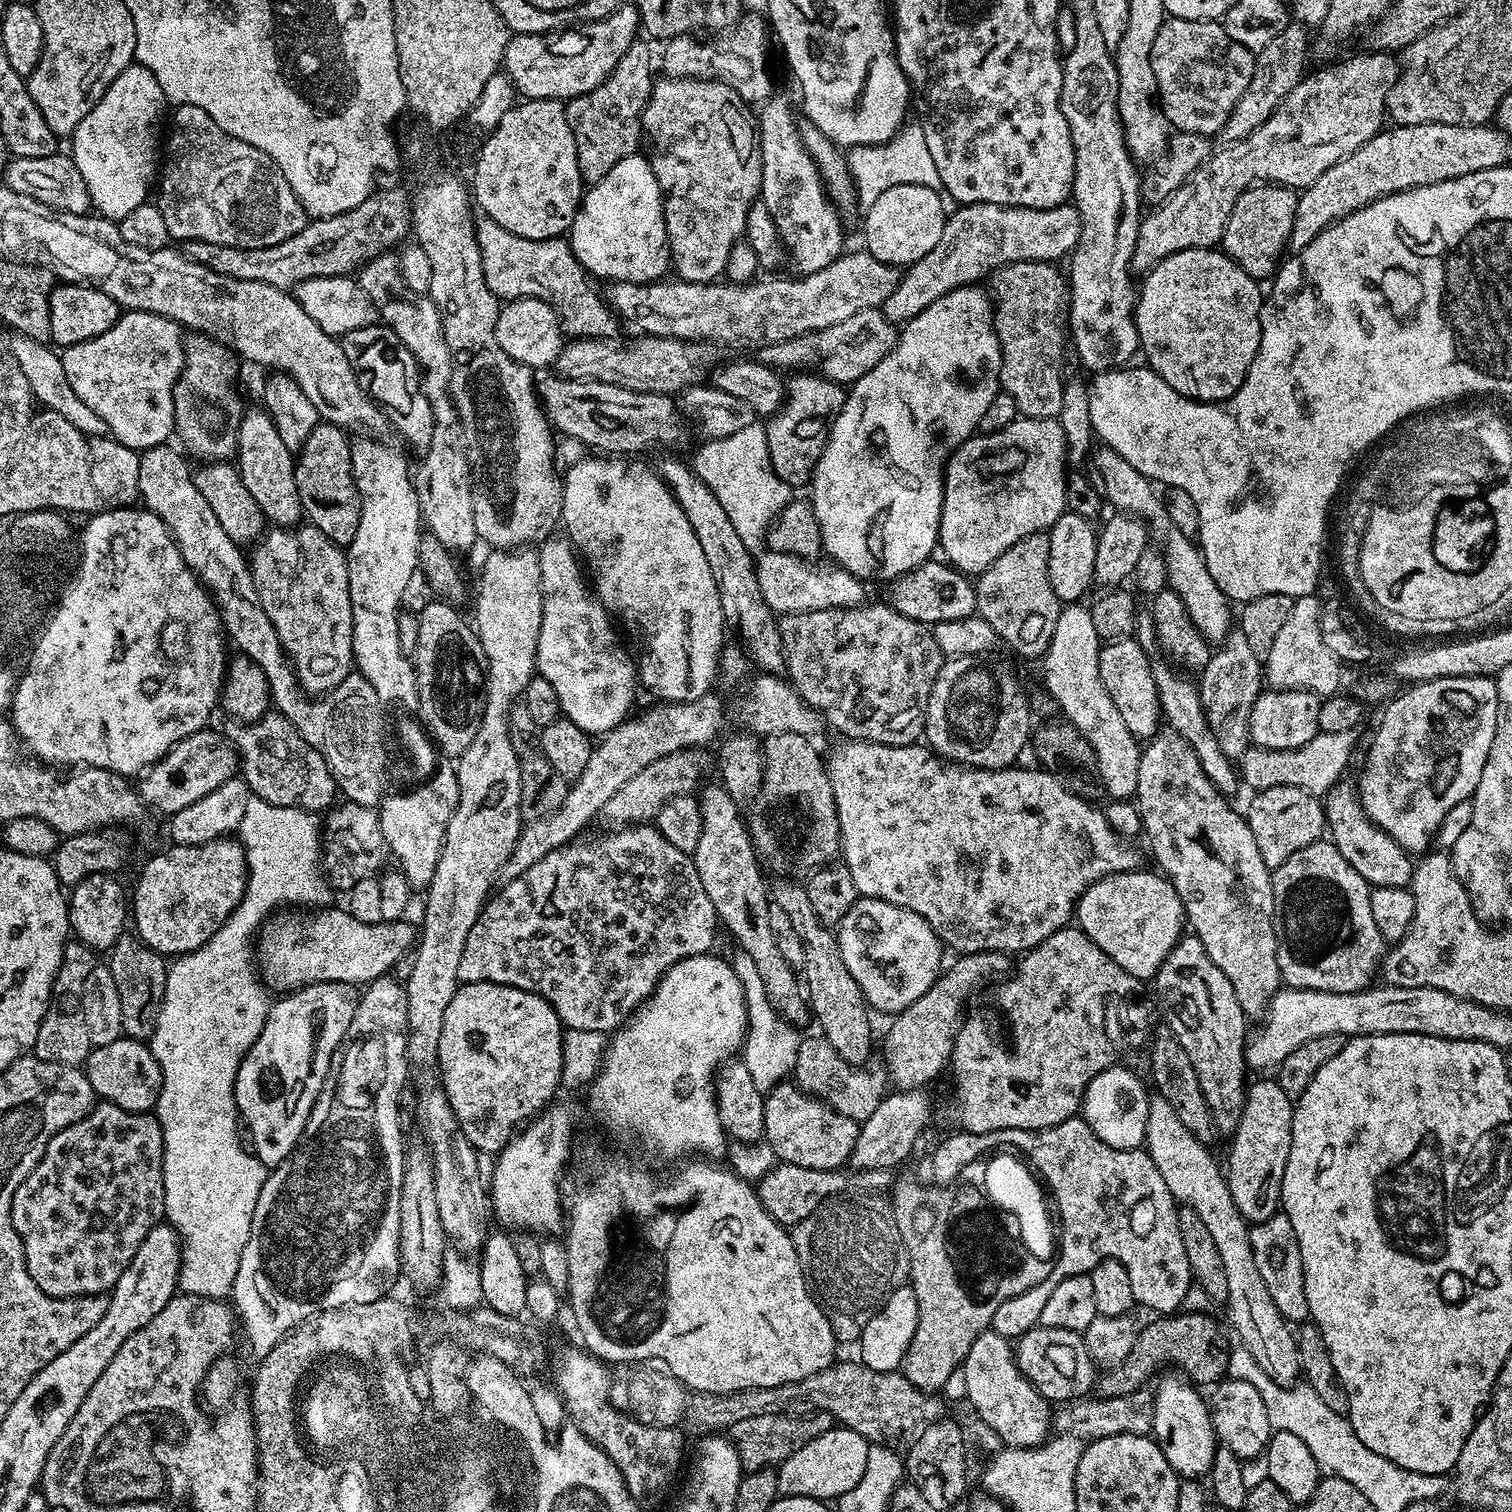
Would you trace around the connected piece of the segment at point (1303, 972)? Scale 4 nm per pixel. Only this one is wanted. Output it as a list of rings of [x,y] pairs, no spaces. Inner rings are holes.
[[[1327,839],[1315,840],[1310,846],[1302,846],[1298,854],[1290,854],[1282,866],[1278,866],[1272,872],[1272,889],[1274,890],[1274,930],[1276,931],[1276,945],[1278,946],[1278,966],[1280,967],[1280,979],[1287,987],[1312,990],[1314,992],[1333,992],[1334,994],[1350,994],[1351,992],[1363,992],[1365,988],[1377,979],[1382,968],[1382,961],[1386,955],[1386,942],[1382,934],[1378,934],[1378,925],[1374,923],[1374,913],[1370,910],[1370,885],[1364,881],[1362,874],[1338,854],[1338,850]]]

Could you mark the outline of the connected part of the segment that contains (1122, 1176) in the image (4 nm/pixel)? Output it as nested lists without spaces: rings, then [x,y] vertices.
[[[1073,1118],[1049,1128],[1040,1128],[1037,1132],[1007,1128],[993,1132],[956,1130],[953,1133],[953,1136],[946,1137],[932,1152],[931,1179],[937,1185],[957,1183],[963,1177],[960,1175],[964,1168],[970,1167],[979,1156],[987,1157],[993,1150],[1003,1149],[1003,1144],[1009,1144],[1009,1149],[1026,1157],[1027,1163],[1035,1169],[1039,1179],[1046,1185],[1051,1199],[1056,1199],[1060,1224],[1064,1227],[1058,1232],[1058,1255],[1051,1261],[1050,1274],[1042,1278],[1038,1286],[1002,1302],[1002,1306],[994,1310],[991,1331],[1002,1334],[1010,1342],[1015,1341],[1040,1324],[1042,1309],[1045,1308],[1050,1294],[1054,1294],[1058,1282],[1066,1282],[1066,1278],[1075,1276],[1087,1276],[1094,1270],[1094,1266],[1098,1266],[1098,1262],[1103,1260],[1117,1260],[1122,1262],[1122,1266],[1126,1266],[1126,1274],[1130,1274],[1130,1287],[1134,1289],[1134,1298],[1139,1307],[1149,1308],[1152,1314],[1172,1314],[1183,1305],[1186,1294],[1194,1287],[1194,1281],[1190,1262],[1186,1262],[1182,1234],[1178,1230],[1178,1201],[1170,1194],[1162,1174],[1158,1174],[1158,1166],[1154,1166],[1147,1151],[1128,1151],[1106,1145],[1083,1118]]]

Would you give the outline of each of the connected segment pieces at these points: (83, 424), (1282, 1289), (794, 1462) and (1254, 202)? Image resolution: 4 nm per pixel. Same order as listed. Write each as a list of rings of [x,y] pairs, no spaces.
[[[16,334],[9,339],[8,348],[14,354],[18,366],[22,366],[22,374],[26,374],[26,382],[30,382],[30,390],[37,405],[43,406],[47,411],[62,414],[62,418],[66,418],[70,426],[89,438],[103,436],[108,432],[106,422],[102,422],[102,418],[98,418],[98,414],[94,414],[94,410],[90,410],[90,406],[86,406],[86,402],[82,402],[82,398],[74,394],[70,378],[66,378],[63,359],[57,353],[55,356],[47,343]]]
[[[1283,1210],[1270,1218],[1253,1224],[1250,1227],[1250,1250],[1254,1250],[1254,1262],[1258,1265],[1258,1274],[1278,1306],[1278,1314],[1288,1321],[1289,1325],[1299,1326],[1309,1319],[1306,1302],[1306,1278],[1302,1270],[1302,1250],[1298,1246],[1298,1234],[1294,1234],[1294,1225]]]
[[[833,1426],[830,1431],[801,1444],[782,1462],[782,1468],[788,1471],[788,1480],[792,1483],[791,1495],[832,1502],[846,1494],[846,1490],[854,1490],[862,1474],[866,1474],[868,1446],[862,1434],[843,1426]]]
[[[1260,182],[1247,188],[1238,202],[1234,202],[1234,210],[1226,222],[1222,251],[1242,270],[1246,270],[1252,280],[1268,282],[1275,277],[1285,255],[1284,248],[1289,247],[1288,239],[1294,230],[1296,197],[1293,189]]]

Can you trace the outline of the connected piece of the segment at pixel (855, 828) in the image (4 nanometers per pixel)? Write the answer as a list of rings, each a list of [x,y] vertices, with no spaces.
[[[865,740],[840,743],[844,744],[838,745],[826,756],[826,767],[838,814],[842,860],[850,870],[850,878],[854,878],[857,893],[861,897],[885,900],[918,914],[936,931],[936,937],[947,947],[949,944],[956,954],[969,956],[975,952],[1026,953],[1046,942],[1050,934],[1065,927],[1073,919],[1081,894],[1094,882],[1098,882],[1103,876],[1113,876],[1116,872],[1135,872],[1141,867],[1139,850],[1112,828],[1105,813],[1100,808],[1098,810],[1094,805],[1088,804],[1092,802],[1073,789],[1072,793],[1066,785],[1059,784],[1052,777],[1055,775],[1051,771],[1041,770],[1039,767],[1036,769],[1013,766],[991,772],[985,768],[945,766],[931,748],[920,742],[902,746],[871,744]]]

